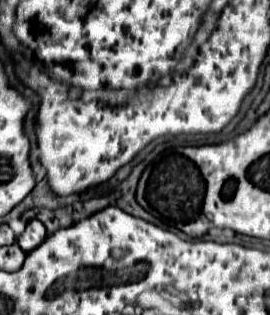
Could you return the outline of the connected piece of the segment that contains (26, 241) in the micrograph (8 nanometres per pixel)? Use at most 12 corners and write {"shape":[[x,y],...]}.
{"shape":[[38,219],[18,237],[22,251],[30,253],[46,239],[46,227]]}

